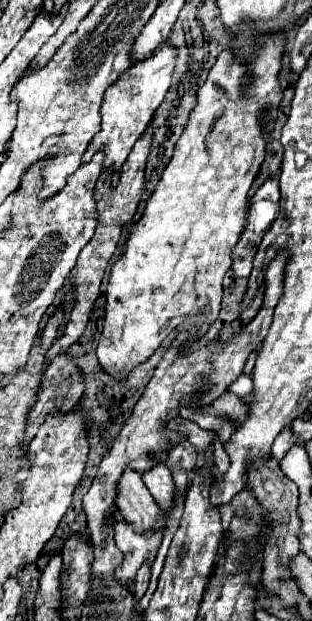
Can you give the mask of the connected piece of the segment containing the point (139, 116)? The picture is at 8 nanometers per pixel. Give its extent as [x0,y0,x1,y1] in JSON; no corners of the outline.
[83,40,177,170]

